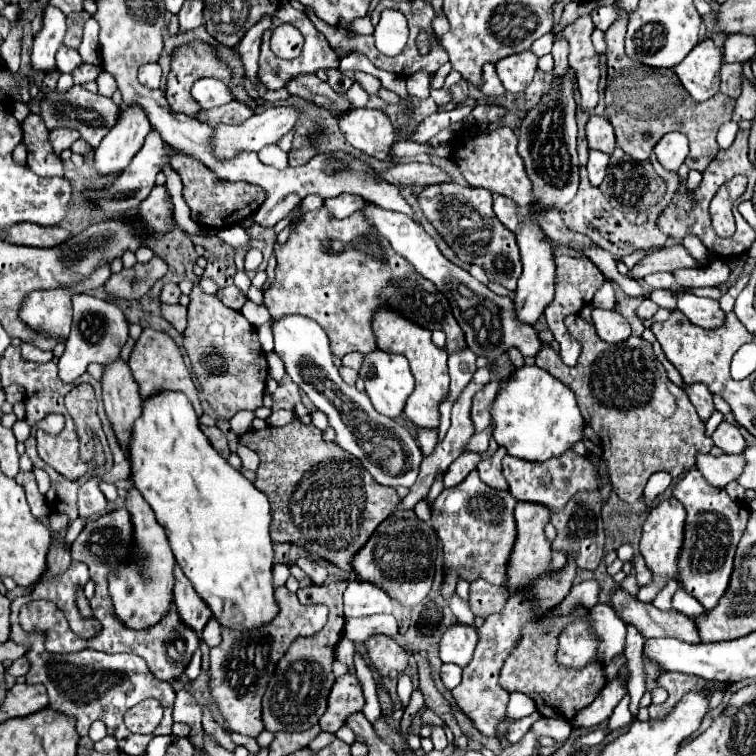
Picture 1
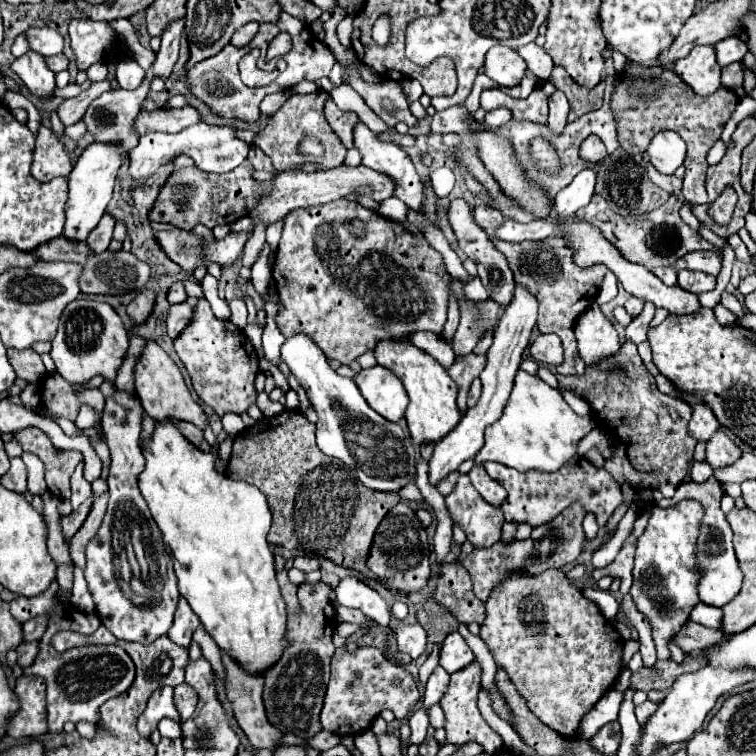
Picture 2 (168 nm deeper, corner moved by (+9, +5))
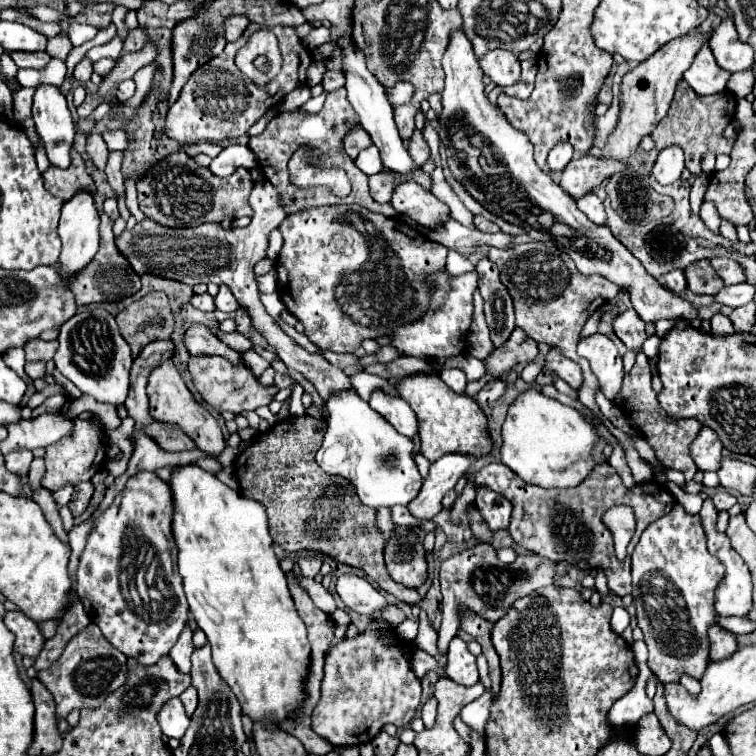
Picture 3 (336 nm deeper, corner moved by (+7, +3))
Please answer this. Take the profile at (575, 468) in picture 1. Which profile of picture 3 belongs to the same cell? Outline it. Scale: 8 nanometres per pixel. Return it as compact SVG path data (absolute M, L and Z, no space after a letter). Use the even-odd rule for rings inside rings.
M489 464L481 472L475 474L473 478L475 488L489 488L501 496L505 496L511 506L511 524L509 524L509 534L511 538L521 544L525 550L539 554L543 558L549 558L553 562L567 562L573 566L579 566L583 572L591 572L597 568L605 570L607 584L611 592L617 596L627 596L631 594L631 560L627 558L625 562L619 562L615 558L613 550L613 536L601 522L603 512L609 506L615 504L627 504L633 508L635 518L637 518L637 532L629 544L629 552L639 542L641 532L661 516L669 514L673 510L675 496L669 494L665 484L655 484L655 482L643 482L641 486L625 488L617 470L611 464L601 464L591 472L591 478L587 482L581 482L575 488L539 488L523 482L513 470L509 470L505 464Z

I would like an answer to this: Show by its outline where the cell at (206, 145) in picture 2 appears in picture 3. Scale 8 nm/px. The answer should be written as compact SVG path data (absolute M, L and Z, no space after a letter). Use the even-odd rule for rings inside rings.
M229 144L223 148L223 152L213 158L213 174L217 176L231 176L237 168L255 168L257 162L255 162L255 154L251 152L249 146L243 146L243 144Z

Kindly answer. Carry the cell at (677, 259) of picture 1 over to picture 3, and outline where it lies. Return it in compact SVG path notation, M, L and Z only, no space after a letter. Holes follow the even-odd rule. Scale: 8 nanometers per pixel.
M713 258L711 264L715 270L719 270L719 276L725 280L725 284L741 284L745 282L745 270L741 268L739 262L731 258Z

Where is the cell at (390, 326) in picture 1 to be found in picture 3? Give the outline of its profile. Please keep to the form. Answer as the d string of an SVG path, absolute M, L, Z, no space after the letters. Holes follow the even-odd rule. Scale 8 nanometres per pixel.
M415 374L399 380L389 380L401 394L405 402L413 408L419 420L419 438L421 454L435 462L445 454L465 454L471 458L483 458L493 450L493 438L489 432L487 418L477 402L465 394L453 392L439 376L435 374Z

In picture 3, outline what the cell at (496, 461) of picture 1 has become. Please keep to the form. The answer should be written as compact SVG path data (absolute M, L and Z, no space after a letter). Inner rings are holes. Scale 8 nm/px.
M477 490L475 504L491 532L507 530L509 516L511 516L511 504L505 498L499 498L499 494L495 494L491 490L485 490L485 492Z

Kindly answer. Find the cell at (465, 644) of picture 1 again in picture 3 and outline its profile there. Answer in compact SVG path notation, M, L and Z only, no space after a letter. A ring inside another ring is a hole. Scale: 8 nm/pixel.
M455 636L449 644L447 652L447 676L463 686L473 686L479 682L479 672L475 664L475 656L467 650L467 642Z

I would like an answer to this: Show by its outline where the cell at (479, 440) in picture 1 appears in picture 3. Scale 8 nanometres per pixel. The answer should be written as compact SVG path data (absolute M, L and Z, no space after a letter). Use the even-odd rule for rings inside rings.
M447 454L439 462L433 462L429 476L423 480L421 492L407 504L407 510L419 520L431 520L437 516L443 510L443 496L455 488L457 480L465 474L471 462L473 458L463 458L459 454Z

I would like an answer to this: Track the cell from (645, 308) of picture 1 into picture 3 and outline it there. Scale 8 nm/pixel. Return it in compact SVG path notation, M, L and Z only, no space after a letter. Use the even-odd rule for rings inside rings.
M633 308L627 312L621 312L613 320L613 332L627 346L627 350L633 350L633 352L639 352L647 338L645 322L639 318L639 314L635 314Z

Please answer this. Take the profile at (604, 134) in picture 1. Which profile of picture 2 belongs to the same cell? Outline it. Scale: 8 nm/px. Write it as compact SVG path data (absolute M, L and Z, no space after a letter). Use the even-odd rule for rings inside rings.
M591 134L583 144L581 144L581 158L585 158L587 162L599 162L607 156L607 150L605 150L605 144L599 136Z

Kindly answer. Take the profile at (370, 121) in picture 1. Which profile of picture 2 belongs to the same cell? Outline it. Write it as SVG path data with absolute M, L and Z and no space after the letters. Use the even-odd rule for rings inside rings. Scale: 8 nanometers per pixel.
M357 122L357 126L353 128L353 144L355 148L361 152L363 156L363 166L367 168L373 168L377 172L385 172L389 176L393 176L393 180L397 180L397 188L395 188L395 196L399 200L403 200L409 208L413 210L419 210L421 208L421 200L423 200L423 194L421 194L421 180L419 180L419 174L409 158L409 154L399 148L395 142L385 142L381 140L375 132L371 132L363 122Z

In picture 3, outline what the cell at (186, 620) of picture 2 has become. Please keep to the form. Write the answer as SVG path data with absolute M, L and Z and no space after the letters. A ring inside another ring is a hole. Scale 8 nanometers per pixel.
M185 626L183 634L179 636L179 642L171 648L171 654L169 654L169 658L171 658L173 664L175 664L175 668L177 668L179 672L183 672L183 674L189 674L189 670L191 670L191 654L193 654L191 636L193 636L191 628Z

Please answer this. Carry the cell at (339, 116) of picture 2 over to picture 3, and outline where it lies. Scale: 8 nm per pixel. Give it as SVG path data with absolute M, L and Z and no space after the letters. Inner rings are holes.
M359 126L359 128L353 128L347 138L345 138L345 152L349 154L351 160L357 158L357 154L365 148L369 148L373 142L371 142L371 136Z

